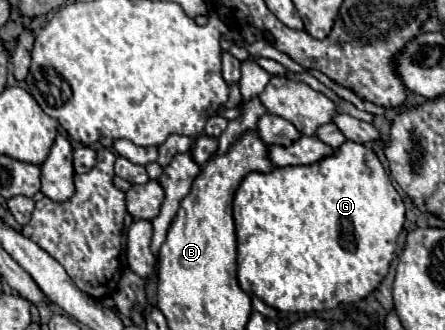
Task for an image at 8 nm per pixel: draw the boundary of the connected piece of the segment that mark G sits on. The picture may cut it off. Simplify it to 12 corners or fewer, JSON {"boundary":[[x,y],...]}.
{"boundary":[[376,153],[250,173],[240,287],[278,311],[354,303],[404,201]]}

